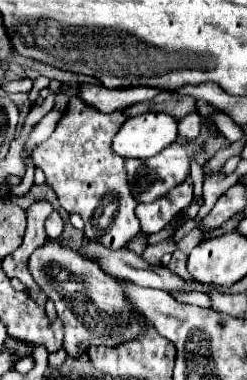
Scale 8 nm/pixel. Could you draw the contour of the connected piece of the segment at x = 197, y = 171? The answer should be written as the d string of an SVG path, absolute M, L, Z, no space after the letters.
M195 161L191 162L190 175L194 185L194 196L199 206L203 206L203 192L201 192L202 177L204 177L203 168Z

